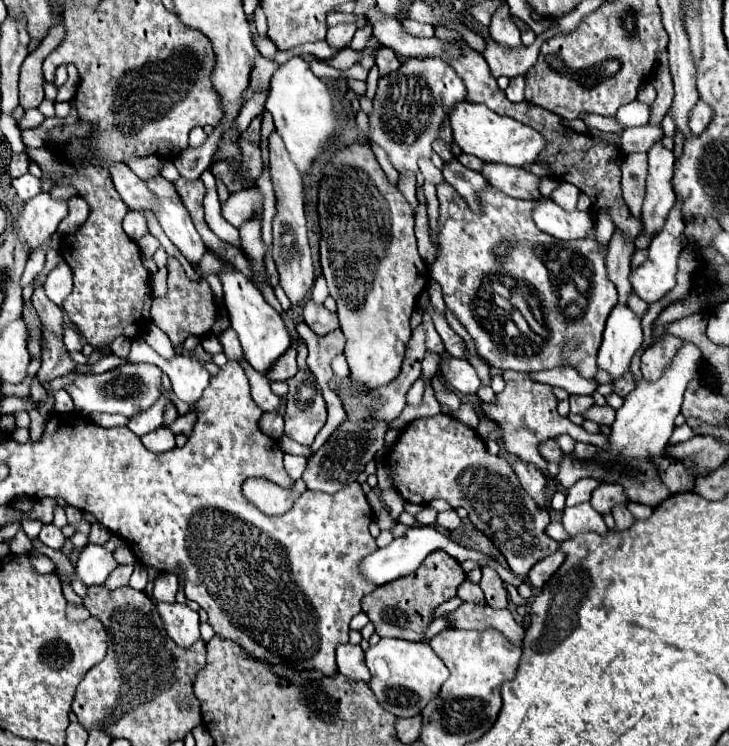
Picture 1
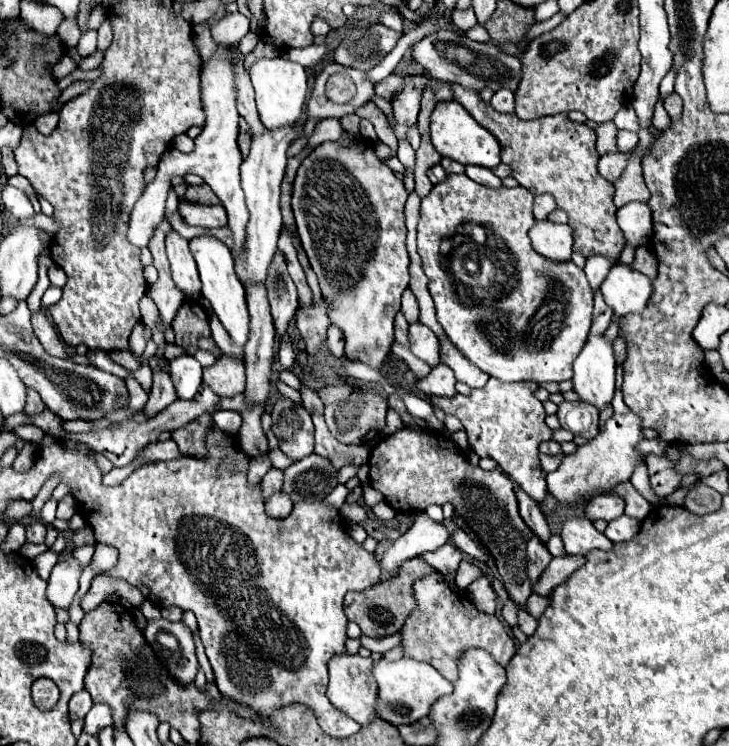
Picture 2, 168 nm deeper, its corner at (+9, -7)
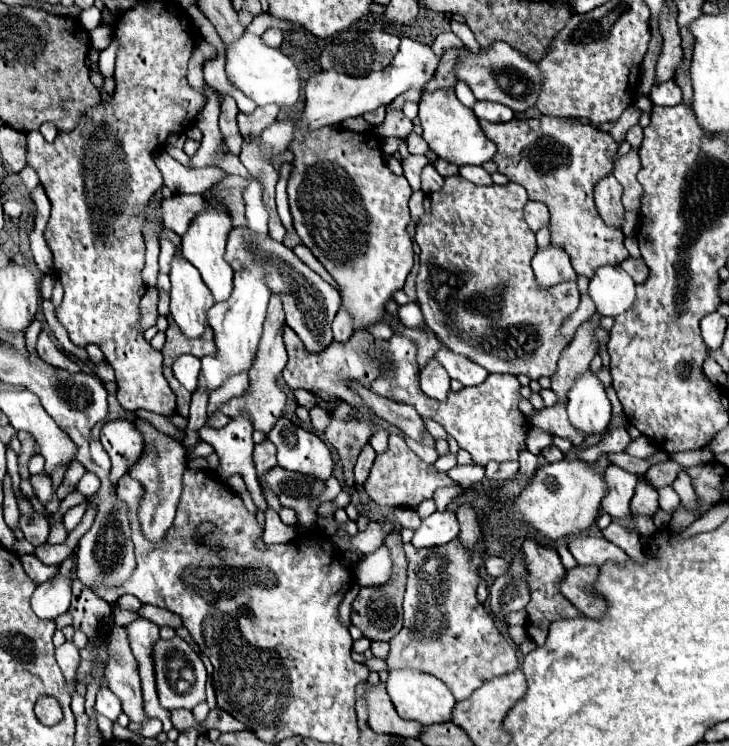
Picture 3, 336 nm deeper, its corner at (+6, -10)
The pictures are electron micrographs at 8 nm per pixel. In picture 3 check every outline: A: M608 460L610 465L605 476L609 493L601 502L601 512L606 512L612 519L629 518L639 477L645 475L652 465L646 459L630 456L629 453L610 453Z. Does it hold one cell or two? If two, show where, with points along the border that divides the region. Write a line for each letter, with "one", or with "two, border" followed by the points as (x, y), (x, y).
A: two, border (610, 464), (616, 464), (631, 471), (638, 477)

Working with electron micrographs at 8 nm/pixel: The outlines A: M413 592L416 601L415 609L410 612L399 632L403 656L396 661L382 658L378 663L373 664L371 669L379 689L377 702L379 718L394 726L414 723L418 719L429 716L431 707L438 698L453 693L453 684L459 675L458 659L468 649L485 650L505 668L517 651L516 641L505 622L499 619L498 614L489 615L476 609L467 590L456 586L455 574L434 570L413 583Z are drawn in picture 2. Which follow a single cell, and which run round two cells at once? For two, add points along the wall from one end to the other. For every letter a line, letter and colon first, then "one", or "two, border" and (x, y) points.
A: two, border (403, 656), (429, 662), (452, 684)

